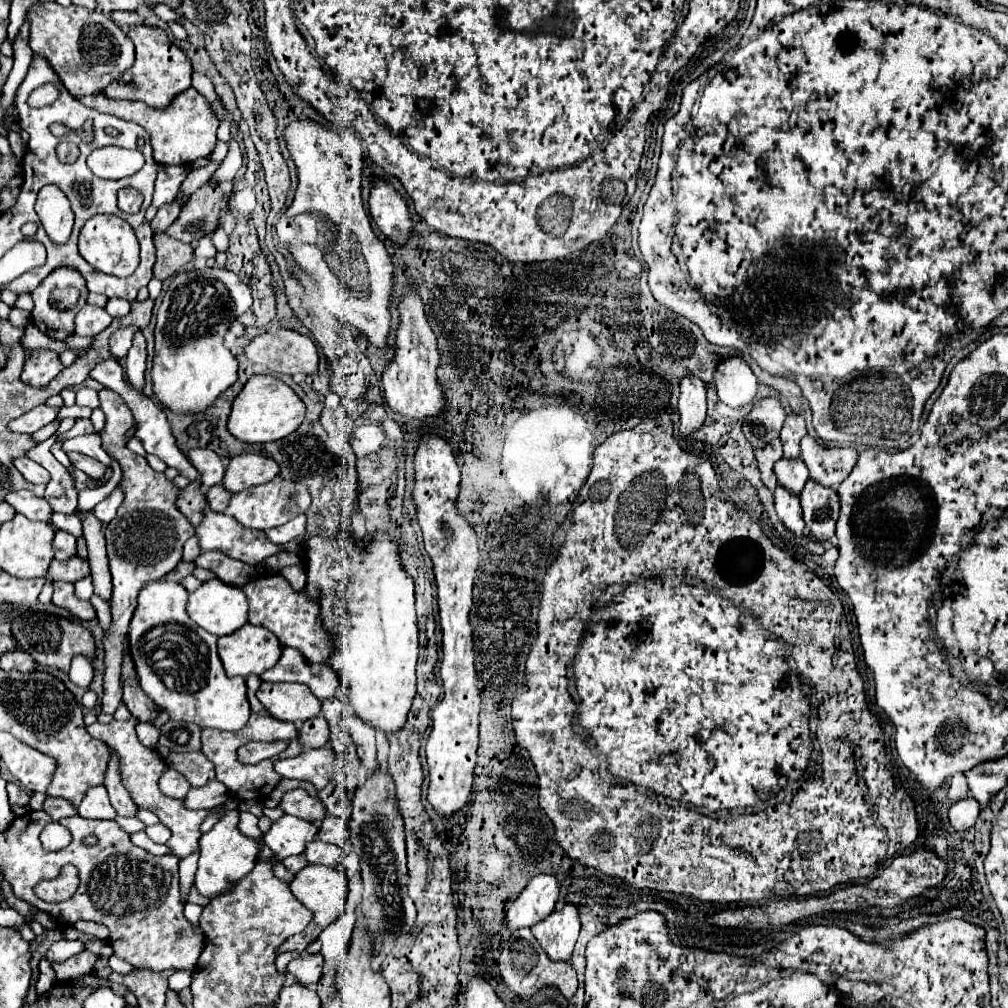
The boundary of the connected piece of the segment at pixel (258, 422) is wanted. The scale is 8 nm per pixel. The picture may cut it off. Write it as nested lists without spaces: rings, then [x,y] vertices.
[[[255,374],[245,382],[241,392],[233,400],[227,428],[241,442],[249,444],[273,442],[295,432],[303,422],[303,418],[305,418],[305,404],[285,382],[277,380],[275,376]]]

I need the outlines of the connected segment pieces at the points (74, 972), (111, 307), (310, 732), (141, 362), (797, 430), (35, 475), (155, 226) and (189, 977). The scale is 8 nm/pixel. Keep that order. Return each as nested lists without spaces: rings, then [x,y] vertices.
[[[83,950],[81,954],[77,954],[77,958],[69,958],[65,962],[53,962],[53,970],[57,974],[57,980],[67,980],[67,978],[75,978],[75,976],[83,976],[83,974],[91,974],[91,952]]]
[[[110,298],[107,300],[105,310],[113,318],[121,318],[130,312],[131,304],[122,298]]]
[[[319,714],[303,722],[299,730],[299,742],[303,748],[321,748],[329,742],[329,726],[327,720]]]
[[[139,330],[137,336],[133,336],[133,346],[127,352],[127,382],[131,384],[131,388],[141,388],[141,392],[145,386],[145,360],[145,338]]]
[[[789,414],[787,420],[785,420],[785,424],[783,424],[783,430],[781,430],[783,452],[785,452],[785,458],[787,458],[787,460],[799,456],[799,442],[801,442],[801,438],[803,438],[805,434],[807,434],[807,430],[805,430],[805,420],[803,420],[803,416]]]
[[[27,456],[15,458],[13,464],[15,464],[15,468],[23,474],[25,480],[29,480],[29,482],[33,482],[33,484],[47,484],[47,482],[49,482],[49,472],[47,472],[43,466],[39,466],[37,462],[29,460]]]
[[[173,202],[171,204],[166,204],[157,210],[157,214],[151,221],[150,226],[154,233],[162,233],[167,230],[167,228],[177,219],[181,207]]]
[[[177,970],[171,978],[169,978],[169,988],[179,992],[183,988],[189,988],[193,980],[193,970]]]

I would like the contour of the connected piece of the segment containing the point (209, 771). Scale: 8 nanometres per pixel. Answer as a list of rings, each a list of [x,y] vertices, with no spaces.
[[[171,752],[167,758],[167,766],[181,772],[191,786],[205,786],[215,778],[213,762],[205,758],[203,752]]]

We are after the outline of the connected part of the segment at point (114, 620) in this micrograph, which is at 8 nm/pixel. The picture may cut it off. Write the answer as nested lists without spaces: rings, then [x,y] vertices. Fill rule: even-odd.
[[[107,388],[99,392],[99,400],[101,400],[101,410],[105,412],[105,418],[107,418],[105,430],[101,432],[103,448],[121,464],[123,478],[119,484],[123,486],[123,492],[125,492],[125,500],[119,506],[117,516],[105,528],[109,568],[113,576],[113,596],[111,596],[111,626],[103,636],[105,673],[101,708],[103,712],[113,715],[122,701],[121,667],[129,622],[137,606],[137,594],[143,586],[163,578],[167,572],[171,572],[179,564],[183,544],[195,534],[195,526],[175,506],[179,488],[175,488],[171,480],[167,480],[161,472],[151,470],[143,456],[137,456],[131,450],[127,450],[125,432],[133,426],[135,420],[125,400],[117,392]]]

